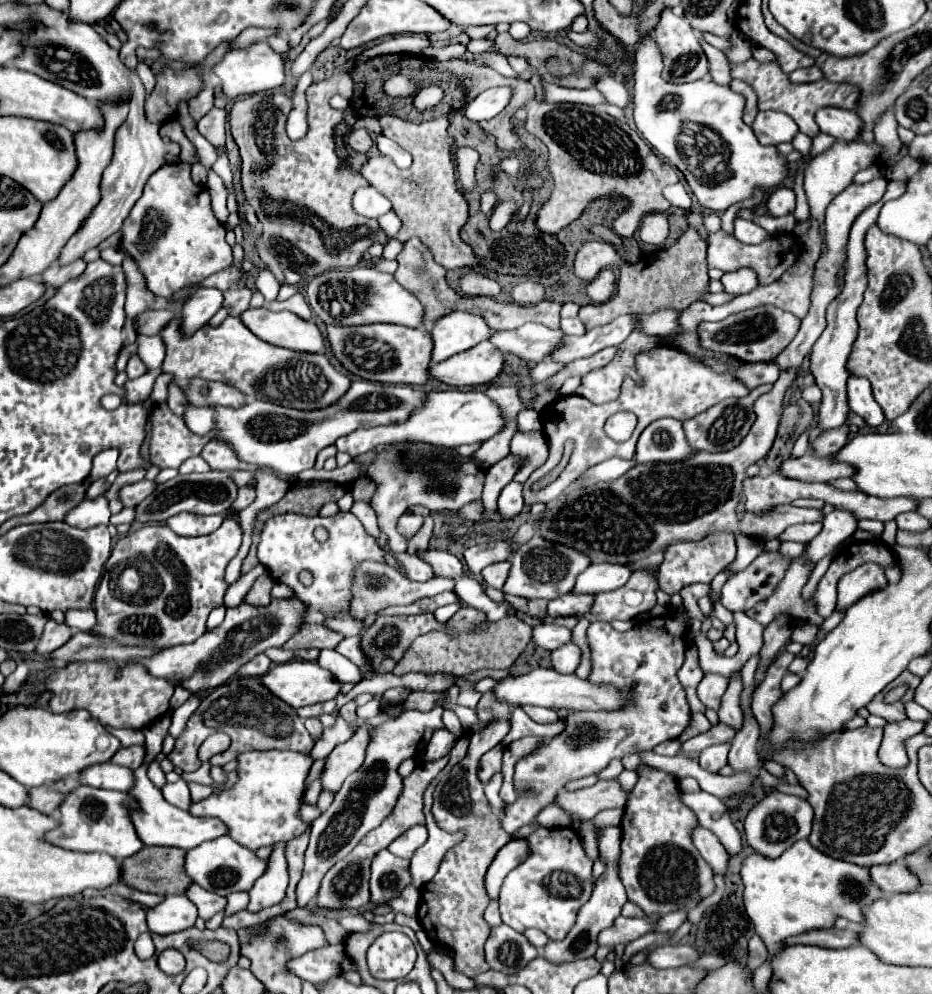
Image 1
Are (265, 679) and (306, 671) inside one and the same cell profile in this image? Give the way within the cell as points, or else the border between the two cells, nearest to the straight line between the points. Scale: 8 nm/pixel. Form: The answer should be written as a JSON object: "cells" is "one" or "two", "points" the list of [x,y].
{"cells":"one","points":[[286,677]]}

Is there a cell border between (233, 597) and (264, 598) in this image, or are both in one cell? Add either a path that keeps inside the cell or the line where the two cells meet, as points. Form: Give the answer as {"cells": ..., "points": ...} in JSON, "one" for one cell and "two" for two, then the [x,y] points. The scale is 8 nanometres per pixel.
{"cells":"two","points":[[244,602],[246,594],[254,586],[254,582],[260,576],[268,573]]}

